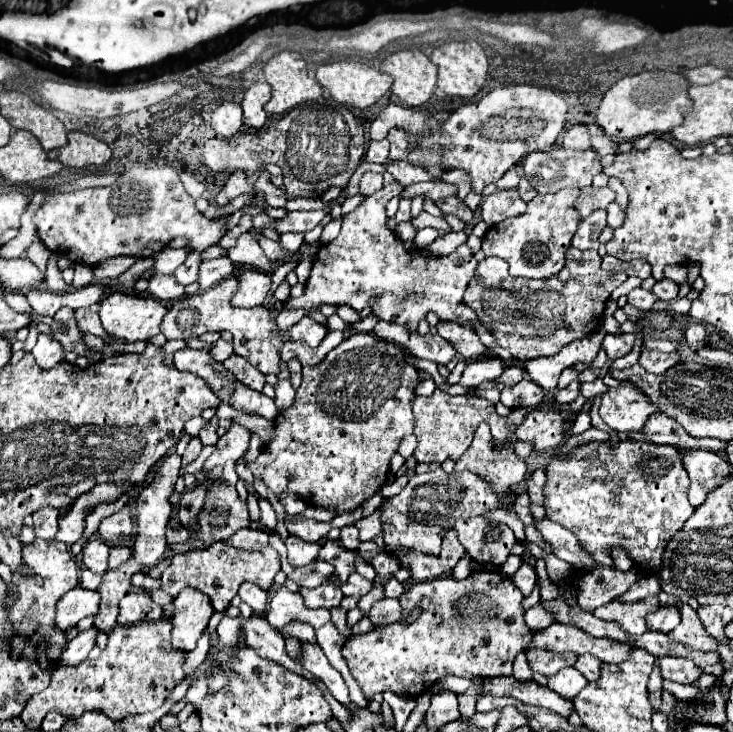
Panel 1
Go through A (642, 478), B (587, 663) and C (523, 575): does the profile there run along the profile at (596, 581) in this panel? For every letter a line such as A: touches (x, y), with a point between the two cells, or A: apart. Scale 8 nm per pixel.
A: touches (638, 568)
B: apart
C: apart

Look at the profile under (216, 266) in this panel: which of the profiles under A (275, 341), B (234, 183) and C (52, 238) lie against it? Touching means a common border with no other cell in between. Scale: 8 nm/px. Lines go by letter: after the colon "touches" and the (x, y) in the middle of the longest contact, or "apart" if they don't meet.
A: touches (215, 285)
B: apart
C: touches (198, 270)

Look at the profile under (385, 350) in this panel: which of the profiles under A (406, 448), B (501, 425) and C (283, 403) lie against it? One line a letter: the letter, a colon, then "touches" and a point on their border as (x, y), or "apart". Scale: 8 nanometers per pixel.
A: touches (401, 440)
B: touches (413, 414)
C: touches (291, 403)

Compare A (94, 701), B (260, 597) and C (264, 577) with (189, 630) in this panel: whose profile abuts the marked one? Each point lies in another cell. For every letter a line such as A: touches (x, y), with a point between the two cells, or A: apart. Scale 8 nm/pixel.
A: touches (170, 638)
B: apart
C: touches (198, 591)

